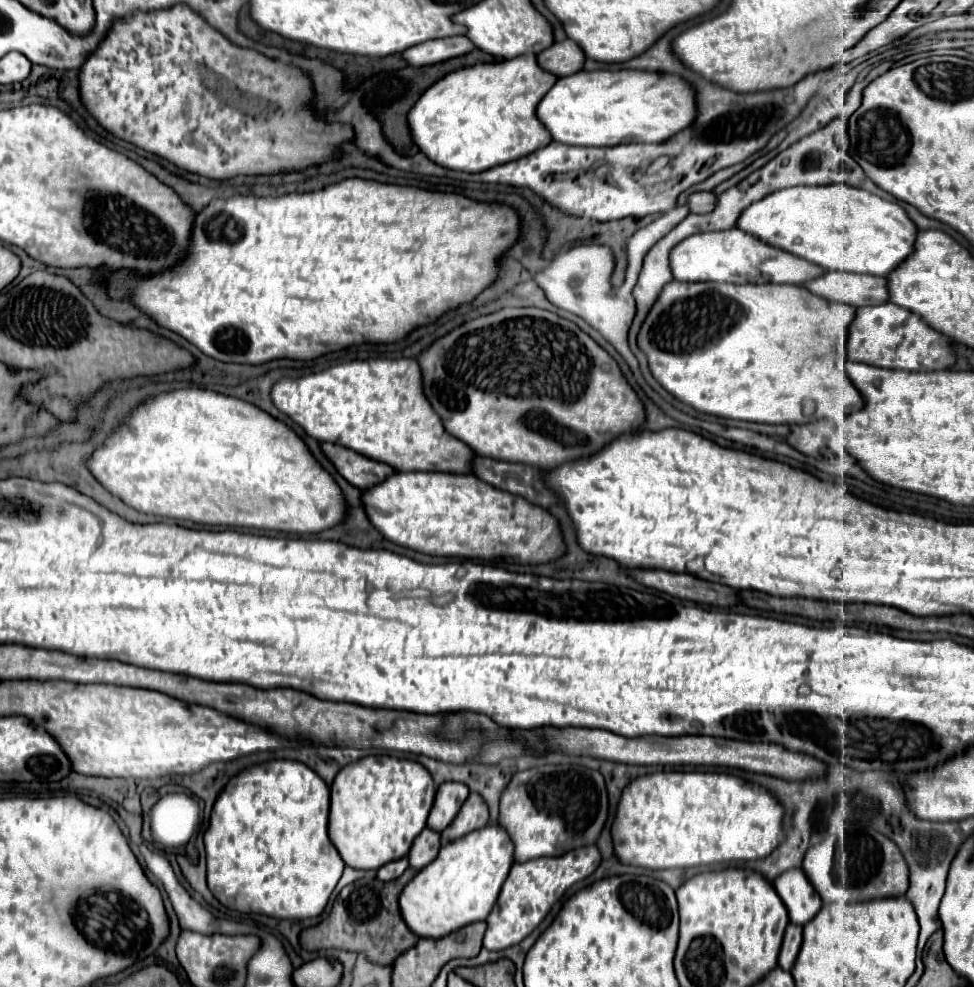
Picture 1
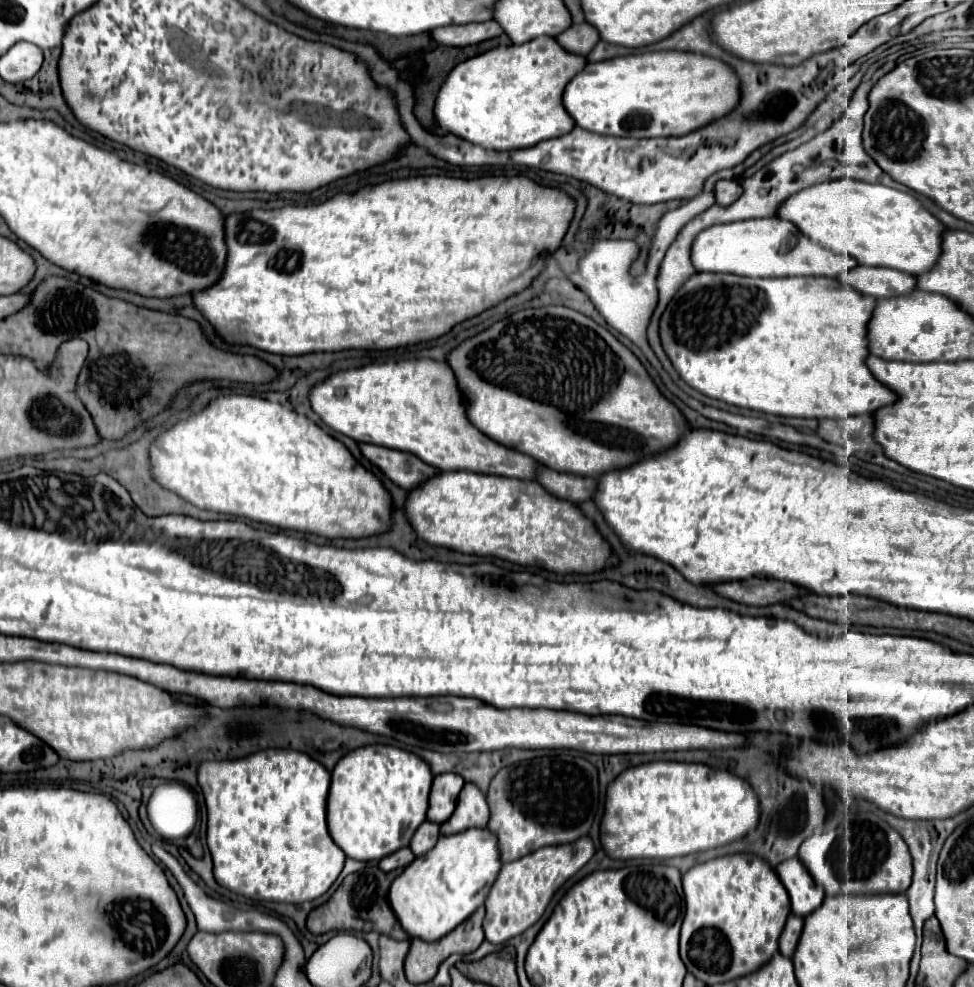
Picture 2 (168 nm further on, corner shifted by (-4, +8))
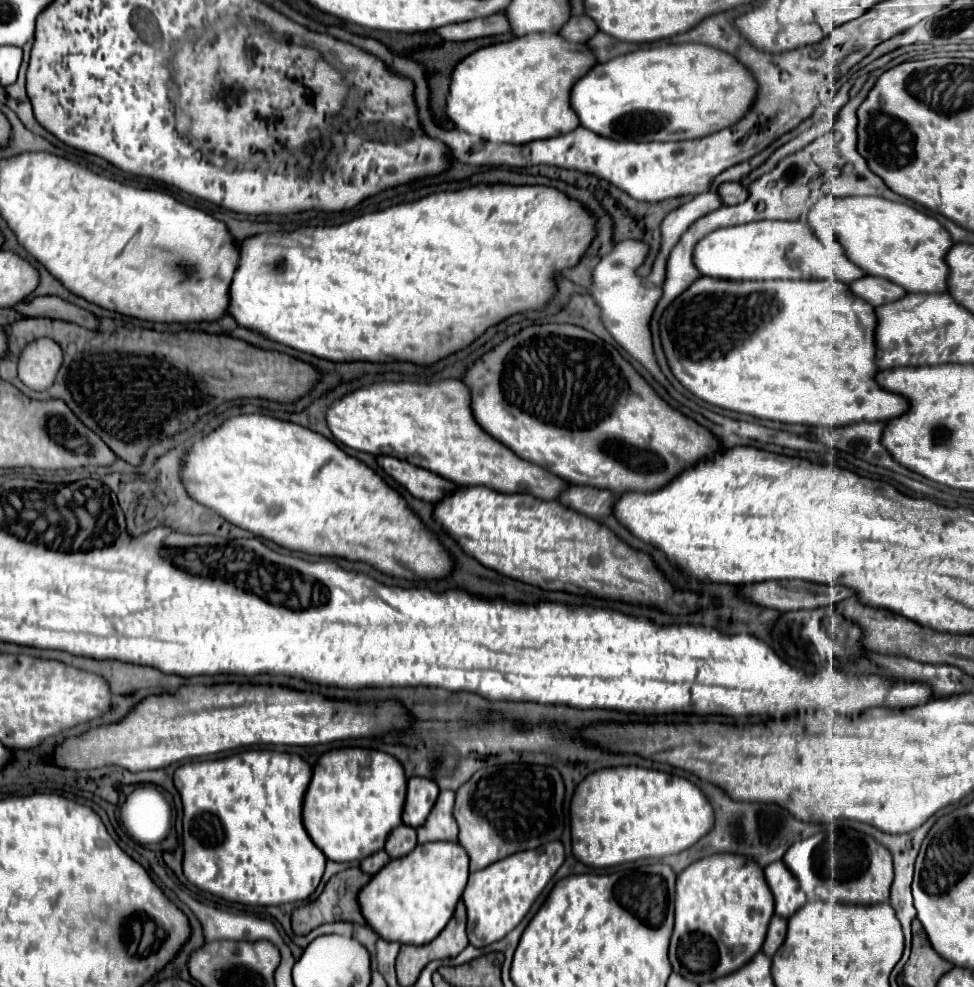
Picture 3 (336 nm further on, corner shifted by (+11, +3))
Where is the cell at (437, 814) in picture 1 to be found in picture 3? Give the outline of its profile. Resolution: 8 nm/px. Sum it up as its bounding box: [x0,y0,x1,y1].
[402,778,440,828]

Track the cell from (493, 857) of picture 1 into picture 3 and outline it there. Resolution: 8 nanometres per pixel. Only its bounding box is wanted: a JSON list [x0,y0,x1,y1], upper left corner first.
[360,842,468,944]

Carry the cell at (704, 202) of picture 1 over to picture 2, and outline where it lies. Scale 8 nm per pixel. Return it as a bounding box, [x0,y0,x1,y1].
[715,181,741,207]

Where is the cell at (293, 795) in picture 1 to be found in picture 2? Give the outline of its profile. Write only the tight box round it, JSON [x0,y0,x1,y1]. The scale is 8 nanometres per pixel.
[199,749,345,903]

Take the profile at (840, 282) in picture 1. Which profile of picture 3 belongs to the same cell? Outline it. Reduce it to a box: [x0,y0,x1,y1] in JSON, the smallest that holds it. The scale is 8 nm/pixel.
[850,276,906,306]

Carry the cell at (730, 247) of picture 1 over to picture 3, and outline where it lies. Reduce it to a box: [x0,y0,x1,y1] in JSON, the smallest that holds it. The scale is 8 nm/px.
[694,220,866,284]

